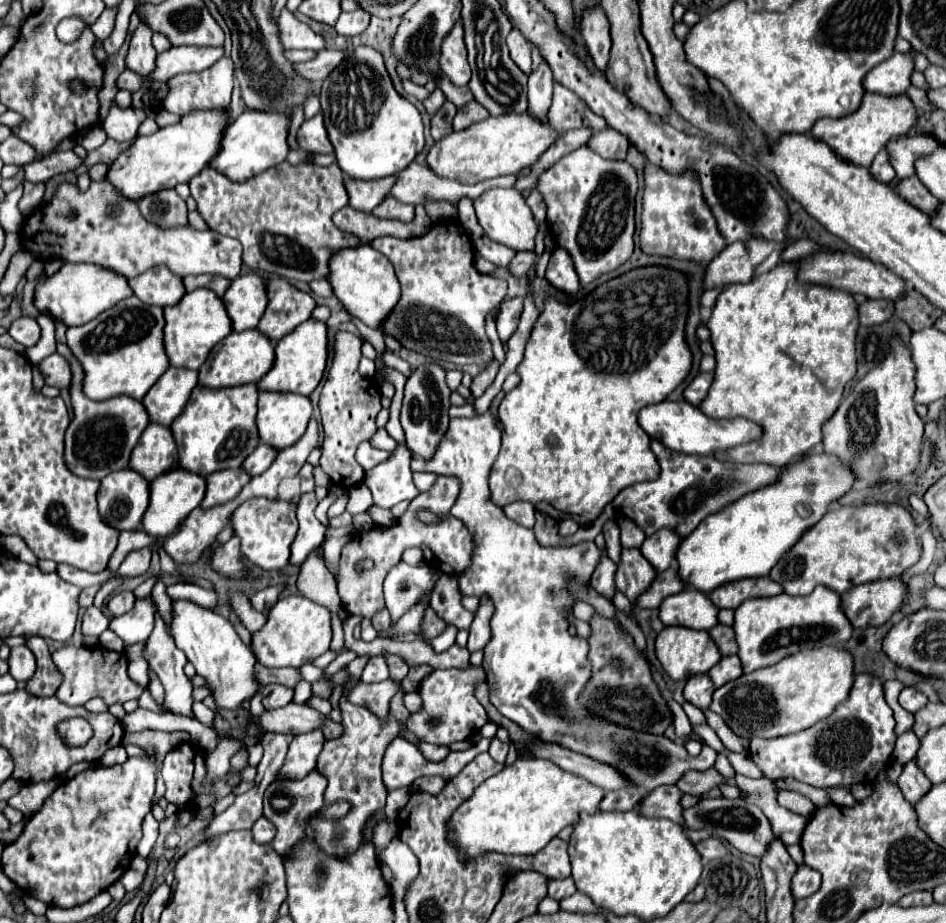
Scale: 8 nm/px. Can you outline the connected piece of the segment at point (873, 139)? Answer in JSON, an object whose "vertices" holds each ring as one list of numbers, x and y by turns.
{"vertices":[[866,93,864,101,858,111,852,115,840,117,840,119,818,119,816,125,810,129,810,133,816,139,826,141,840,157,868,167,876,153,892,139,892,137,902,137,906,135,918,121,918,111,912,99,902,93,902,95,880,95,880,93]]}

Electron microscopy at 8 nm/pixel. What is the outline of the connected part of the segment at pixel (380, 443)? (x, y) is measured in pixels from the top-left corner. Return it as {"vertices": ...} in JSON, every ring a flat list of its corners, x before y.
{"vertices":[[378,429,376,435,370,439,370,443,372,443,374,447,378,447,378,449,386,449,386,451,394,451,394,449,400,445,396,439,392,439,392,437,388,435,386,429]]}

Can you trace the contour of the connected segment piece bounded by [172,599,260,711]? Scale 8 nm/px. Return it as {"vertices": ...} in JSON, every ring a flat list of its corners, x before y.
{"vertices":[[178,599,174,601,174,623,172,635,176,647,184,651,188,661,194,665,196,673,206,679,208,689,218,707,222,709,244,709,242,705,254,699,260,693,260,683,254,677,256,657,252,655,250,647,240,641,236,631,232,629,230,621,222,615,214,615,212,611,192,603]]}

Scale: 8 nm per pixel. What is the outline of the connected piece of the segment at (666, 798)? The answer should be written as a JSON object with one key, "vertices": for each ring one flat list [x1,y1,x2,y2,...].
{"vertices":[[660,785,646,793,638,803,638,811,650,819,672,819,680,823,680,791,674,785]]}

